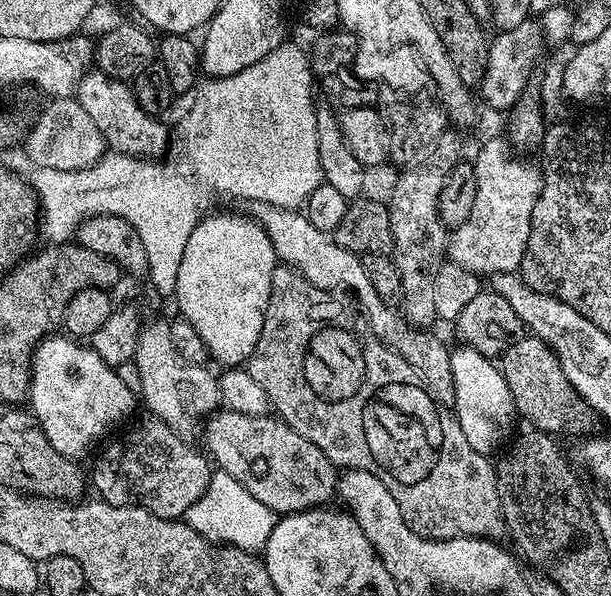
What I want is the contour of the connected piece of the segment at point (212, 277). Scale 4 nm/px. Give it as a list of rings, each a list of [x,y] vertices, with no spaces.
[[[247,214],[211,215],[201,218],[186,241],[182,265],[178,265],[178,285],[174,302],[180,306],[179,314],[182,318],[190,321],[190,325],[198,329],[198,337],[206,341],[209,356],[225,363],[225,368],[236,369],[247,364],[248,358],[258,345],[264,314],[272,292],[272,274],[278,266],[278,260],[274,245],[270,245],[270,237],[266,237],[266,233],[255,219]]]

